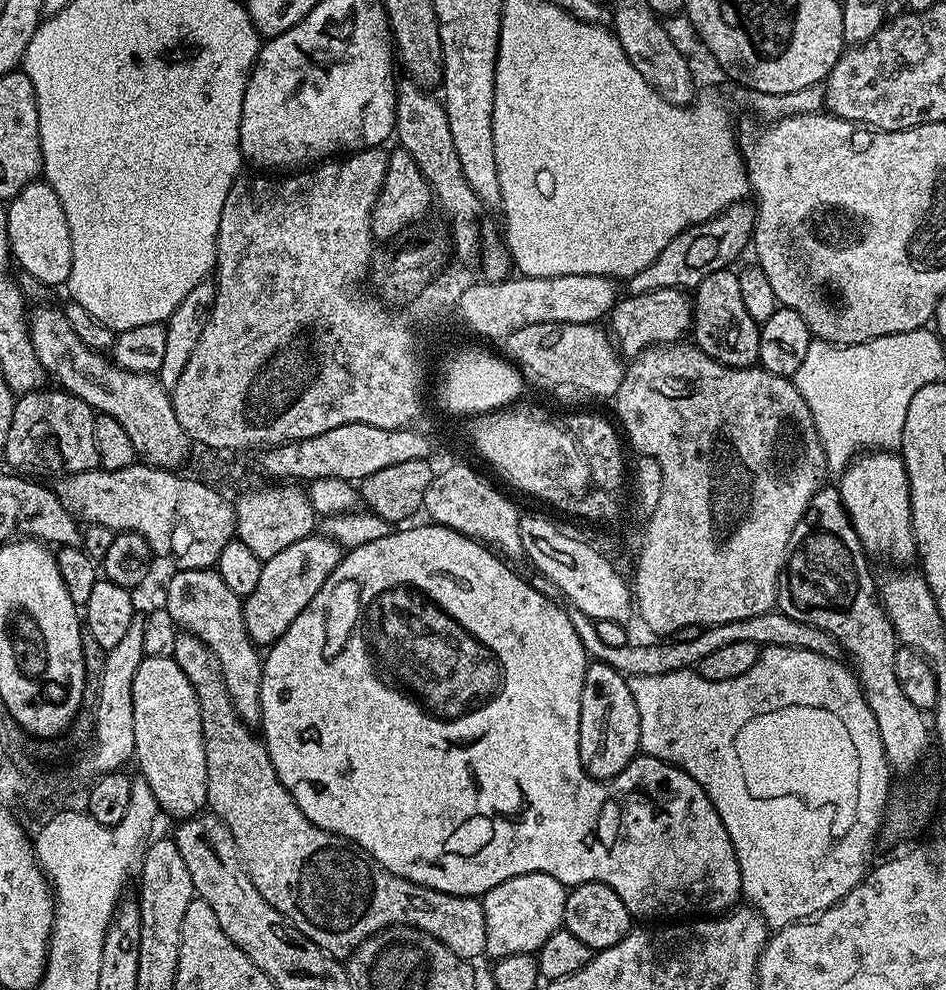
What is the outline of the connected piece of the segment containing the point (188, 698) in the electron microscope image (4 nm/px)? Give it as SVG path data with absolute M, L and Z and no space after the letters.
M145 656L144 661L134 673L134 746L136 747L135 763L140 763L139 775L144 776L146 782L154 792L154 798L160 804L165 813L176 816L175 818L187 818L203 813L208 802L208 779L206 778L206 750L204 749L204 735L202 734L202 714L198 710L198 698L194 694L194 686L190 686L190 678L182 674L182 666L171 656Z

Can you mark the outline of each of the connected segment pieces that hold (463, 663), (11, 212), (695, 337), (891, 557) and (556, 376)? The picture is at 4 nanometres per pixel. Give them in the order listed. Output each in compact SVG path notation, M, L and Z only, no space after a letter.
M431 522L423 523L417 528L404 526L399 530L390 530L386 534L386 538L377 538L374 542L366 542L366 546L347 549L341 555L338 566L334 566L330 578L326 578L326 582L322 582L322 590L318 590L318 594L314 594L314 598L310 598L310 606L306 606L306 610L302 610L302 614L298 614L298 618L294 618L294 622L290 622L290 630L286 630L286 634L282 634L282 638L278 638L271 644L263 657L262 718L259 727L264 728L262 739L270 754L270 762L274 762L274 774L278 774L278 778L282 782L282 786L286 786L290 798L294 798L294 802L298 802L298 810L302 810L302 814L306 814L306 818L310 818L310 822L314 822L314 826L338 834L342 838L354 842L362 850L369 852L383 868L390 870L395 876L401 876L410 882L445 892L451 896L480 898L485 892L510 878L541 872L542 874L550 874L550 878L558 878L558 882L562 882L566 886L577 884L605 884L610 886L610 890L614 890L614 894L618 894L618 898L622 898L626 910L634 918L640 918L640 916L684 918L689 914L700 913L716 916L737 907L742 896L740 867L738 866L736 851L730 842L730 834L726 834L726 826L722 826L722 818L718 818L718 810L714 810L706 790L702 790L702 786L698 786L698 782L694 782L694 778L690 778L690 774L686 774L672 764L667 764L665 760L643 754L637 755L636 759L631 760L626 766L626 770L622 770L617 776L609 780L596 780L589 776L588 771L582 766L582 758L580 757L582 702L580 699L582 698L582 686L586 678L590 657L583 649L582 642L578 642L574 622L570 622L567 611L563 607L560 609L555 604L557 601L553 597L543 596L537 588L532 587L527 579L523 580L514 569L507 568L503 564L505 561L491 547L481 544L478 540L473 540L471 536L463 536L461 532L456 532L453 528Z
M33 182L24 187L15 198L7 201L8 209L8 244L12 247L13 261L21 269L29 271L49 286L67 285L70 266L72 265L72 247L70 246L70 226L66 222L66 210L62 210L62 202L58 202L58 194L46 182Z
M725 270L710 274L710 278L694 289L690 336L696 347L719 364L727 364L729 368L750 368L760 359L760 325L746 314L739 281L735 271Z
M869 450L856 457L838 476L840 497L865 553L889 560L892 566L908 566L917 559L912 529L910 482L903 456L892 450Z
M599 323L522 326L503 341L502 348L509 360L544 384L569 384L592 396L612 398L622 386L626 364L611 335L600 327Z

